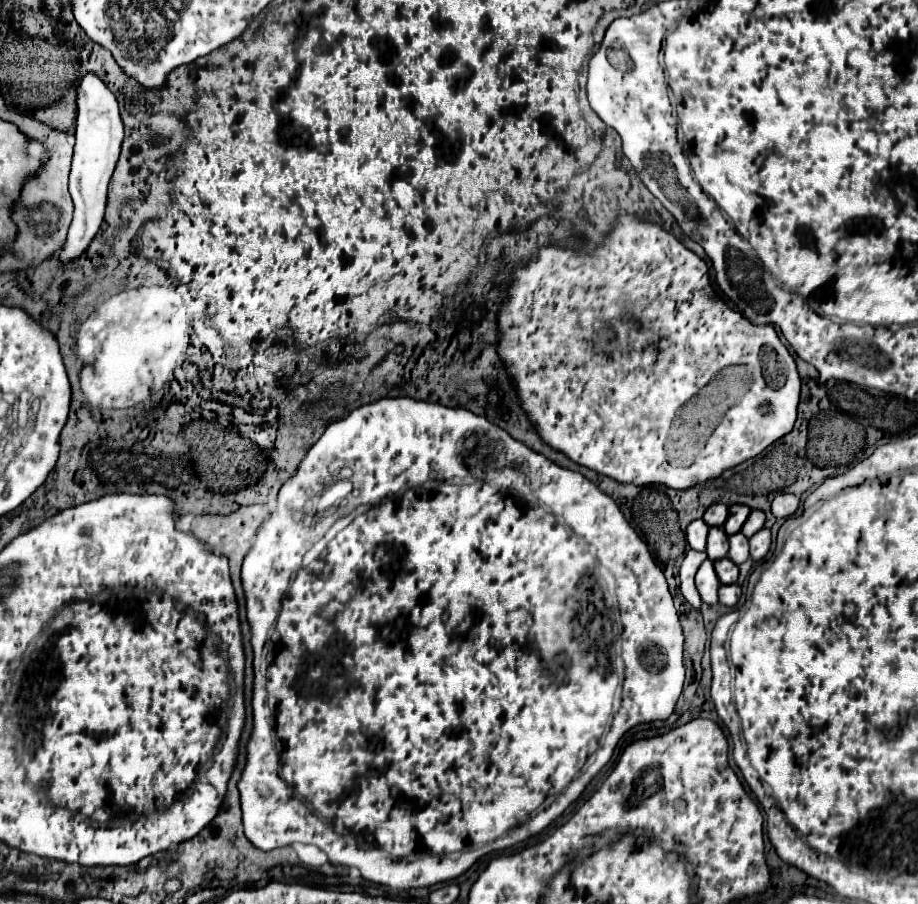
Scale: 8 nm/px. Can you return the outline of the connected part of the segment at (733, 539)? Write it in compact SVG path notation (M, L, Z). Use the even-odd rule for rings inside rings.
M735 533L729 537L729 559L735 561L735 565L741 565L749 559L749 541L743 533Z

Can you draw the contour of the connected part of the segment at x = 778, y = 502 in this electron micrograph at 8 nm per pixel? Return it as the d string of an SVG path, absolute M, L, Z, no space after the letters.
M781 493L773 499L773 505L771 505L771 513L777 517L777 519L785 519L785 517L791 517L795 515L795 511L799 509L799 499L791 493Z

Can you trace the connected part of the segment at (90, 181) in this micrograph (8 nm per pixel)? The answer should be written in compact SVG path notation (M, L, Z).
M95 75L83 77L77 87L75 151L73 151L71 179L69 179L69 193L75 205L75 213L73 213L73 223L69 227L65 247L59 253L61 263L69 263L81 257L101 227L105 201L107 201L107 185L113 175L115 163L119 159L121 141L123 141L123 121L119 117L119 105L115 95L107 89L107 85L99 77Z

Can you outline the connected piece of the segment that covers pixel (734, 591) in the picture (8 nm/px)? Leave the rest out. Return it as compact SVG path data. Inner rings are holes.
M721 585L719 587L719 603L733 607L741 597L741 587L739 585Z

